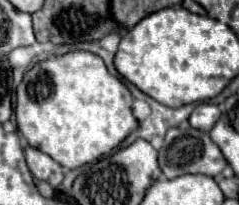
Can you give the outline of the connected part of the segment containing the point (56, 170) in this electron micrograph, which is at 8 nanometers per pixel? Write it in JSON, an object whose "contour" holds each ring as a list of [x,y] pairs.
{"contour":[[[25,147],[25,157],[27,157],[27,167],[37,181],[47,181],[53,187],[57,187],[63,181],[61,165],[55,163],[49,155],[33,147]]]}

